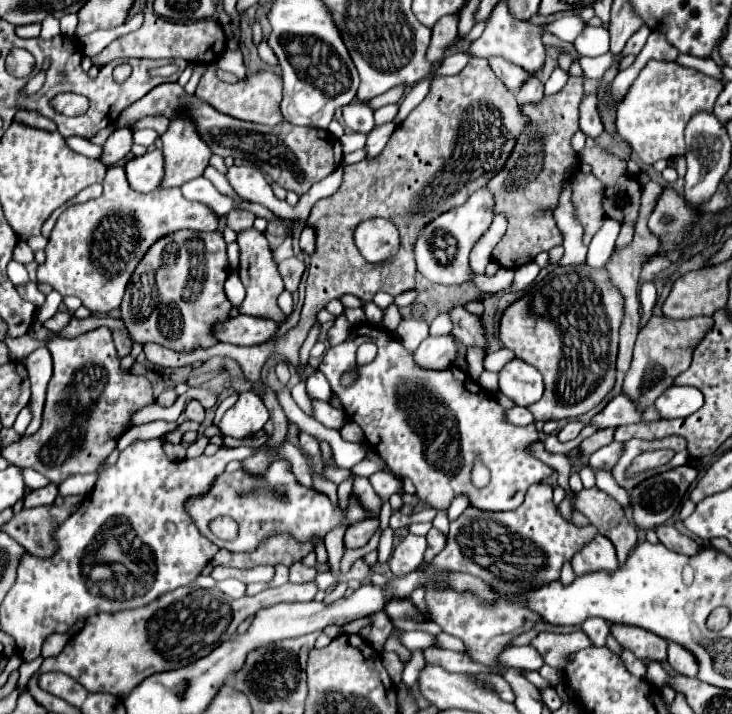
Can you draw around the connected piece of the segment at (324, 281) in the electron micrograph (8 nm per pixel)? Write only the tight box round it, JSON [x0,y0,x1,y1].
[143,58,531,390]

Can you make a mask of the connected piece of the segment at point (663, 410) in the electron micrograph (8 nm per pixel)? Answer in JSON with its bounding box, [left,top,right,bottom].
[655,386,703,418]

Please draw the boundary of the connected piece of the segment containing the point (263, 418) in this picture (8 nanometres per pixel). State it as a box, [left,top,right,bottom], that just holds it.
[219,392,269,440]

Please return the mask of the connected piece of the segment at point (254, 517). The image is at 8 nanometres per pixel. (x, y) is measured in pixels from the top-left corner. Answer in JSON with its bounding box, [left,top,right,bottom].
[185,460,369,552]

